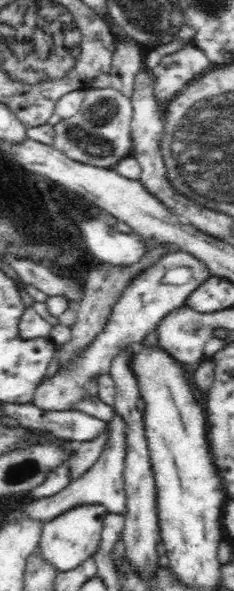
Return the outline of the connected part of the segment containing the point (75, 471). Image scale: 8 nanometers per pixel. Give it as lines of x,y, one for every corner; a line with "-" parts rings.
109,426
103,431
102,435
94,438
94,440
88,440
88,442
71,441
71,448
74,452
66,462
71,480
80,478
82,474
88,472
96,464
96,460
100,458
100,454
104,450
108,435
110,435

